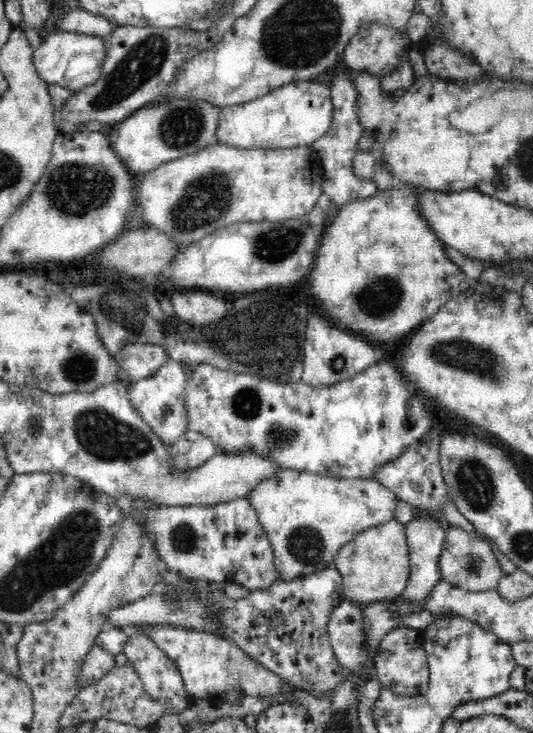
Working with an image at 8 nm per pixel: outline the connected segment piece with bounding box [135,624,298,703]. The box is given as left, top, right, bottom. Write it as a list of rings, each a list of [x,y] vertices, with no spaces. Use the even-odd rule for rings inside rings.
[[[155,624],[155,625],[140,625],[135,631],[145,634],[151,638],[160,650],[163,650],[167,657],[176,663],[176,666],[181,672],[182,680],[184,681],[185,691],[191,699],[215,699],[218,696],[224,696],[228,689],[234,687],[238,691],[242,691],[244,696],[262,697],[262,699],[272,699],[272,703],[283,703],[293,701],[291,692],[295,688],[293,684],[289,684],[271,670],[268,670],[261,663],[250,658],[238,645],[230,642],[218,634],[209,633],[206,631],[188,630],[184,627],[172,624]]]

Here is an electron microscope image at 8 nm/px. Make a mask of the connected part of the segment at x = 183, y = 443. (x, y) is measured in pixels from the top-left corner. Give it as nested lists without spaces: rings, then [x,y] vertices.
[[[188,432],[169,447],[170,457],[177,470],[188,472],[202,466],[218,452],[216,443],[204,433]]]

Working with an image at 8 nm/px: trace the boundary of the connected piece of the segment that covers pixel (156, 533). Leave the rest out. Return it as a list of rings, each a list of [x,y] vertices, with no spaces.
[[[237,498],[215,505],[160,506],[150,509],[147,518],[141,530],[149,534],[149,540],[153,542],[157,555],[166,567],[178,571],[182,576],[220,584],[237,582],[251,591],[267,589],[278,578],[270,539],[248,498]]]

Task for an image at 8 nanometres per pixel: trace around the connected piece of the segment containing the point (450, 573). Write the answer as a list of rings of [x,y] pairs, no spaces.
[[[447,526],[446,531],[444,548],[439,558],[441,580],[468,591],[478,592],[497,588],[500,578],[505,574],[492,550],[491,543],[478,534],[472,534],[457,526]]]

